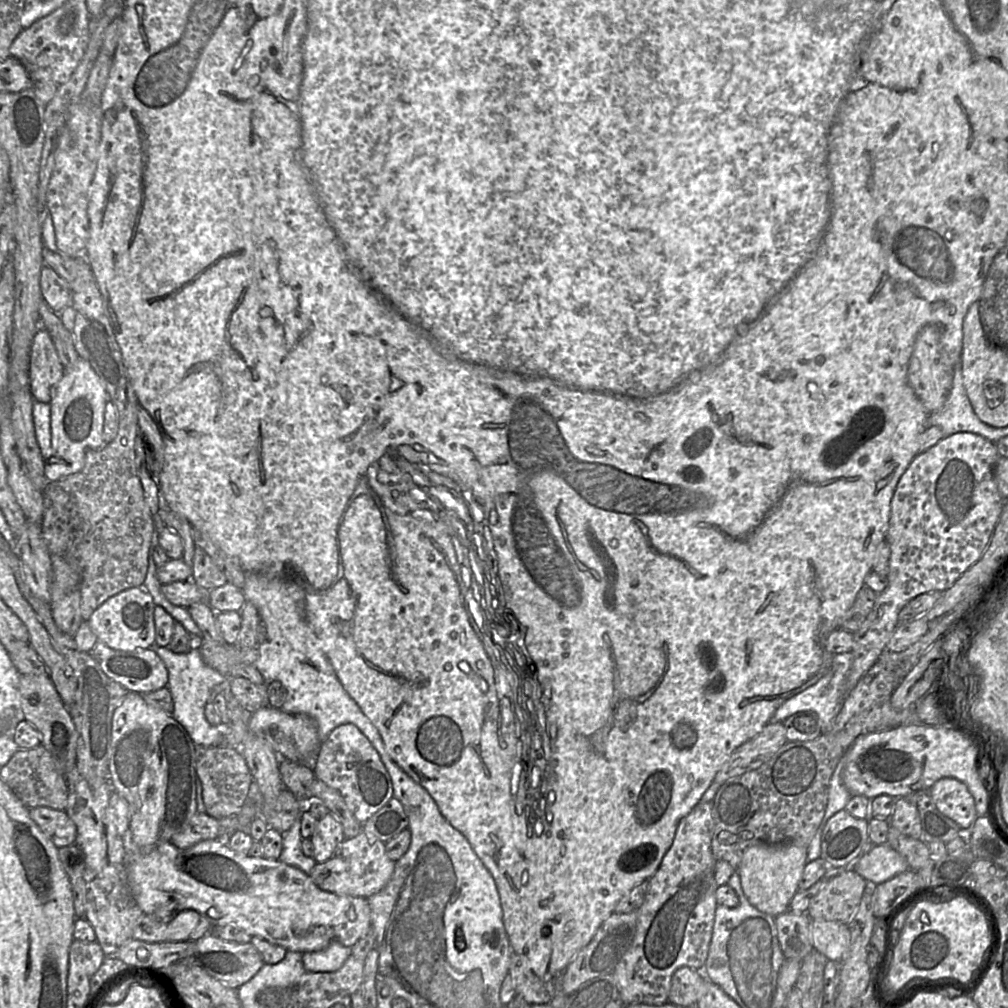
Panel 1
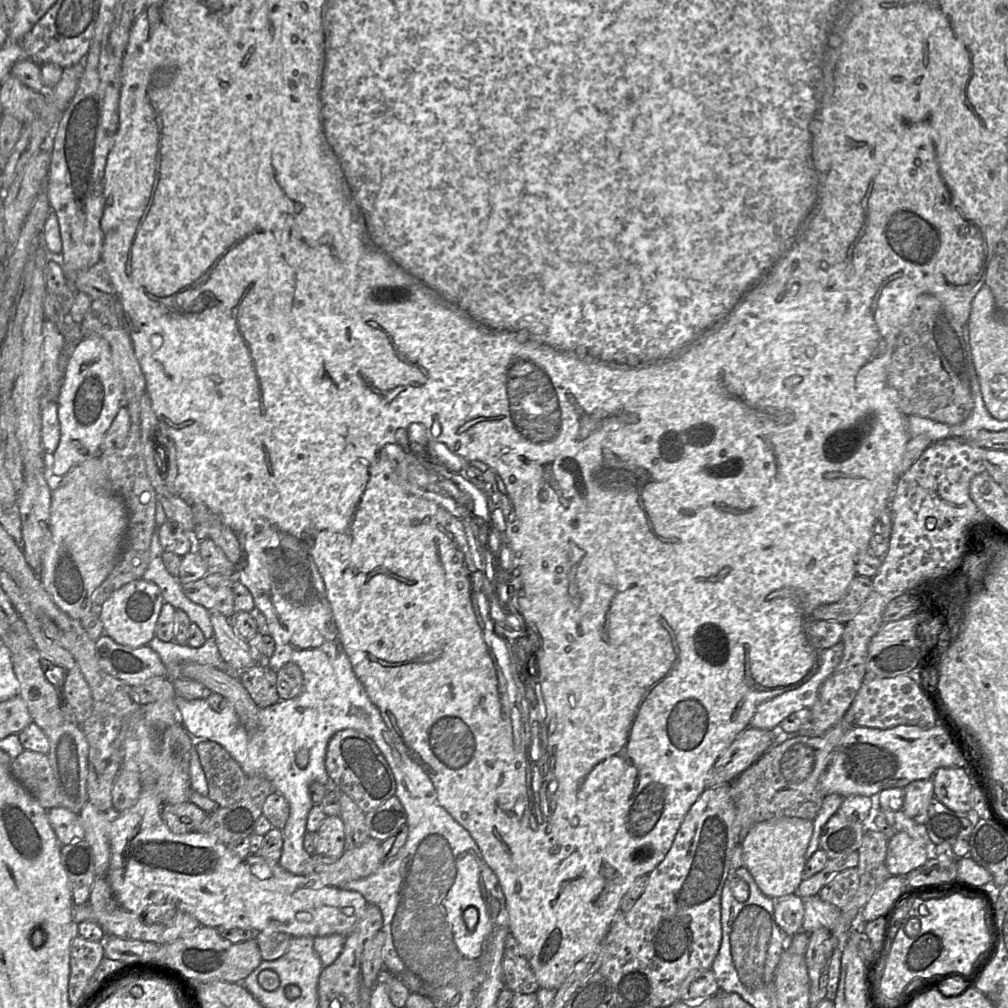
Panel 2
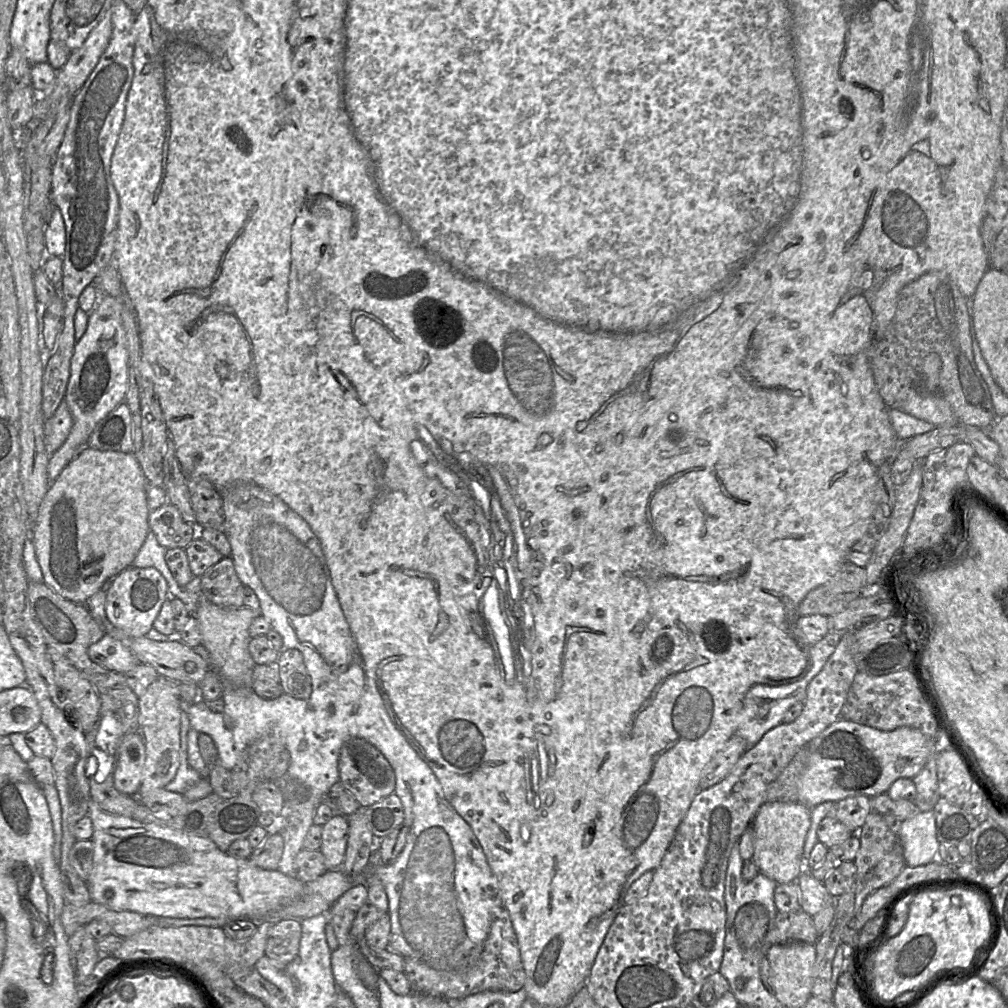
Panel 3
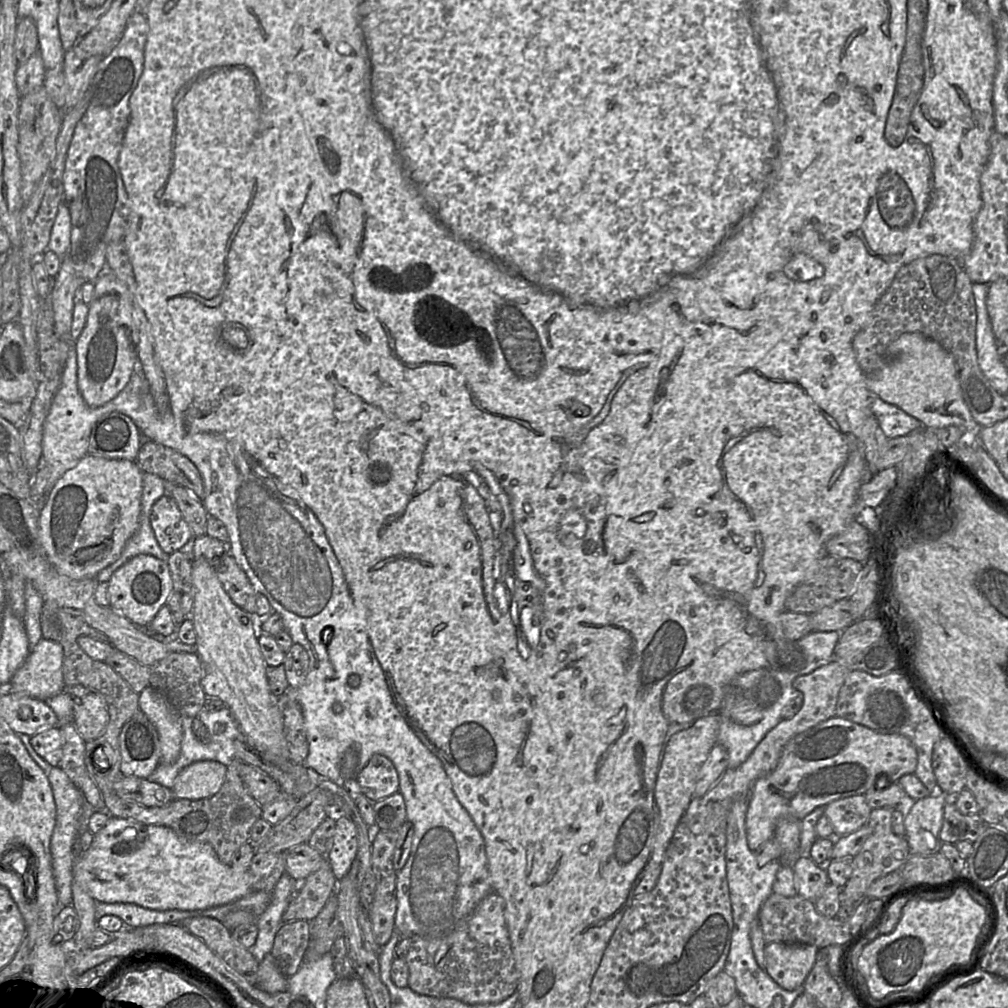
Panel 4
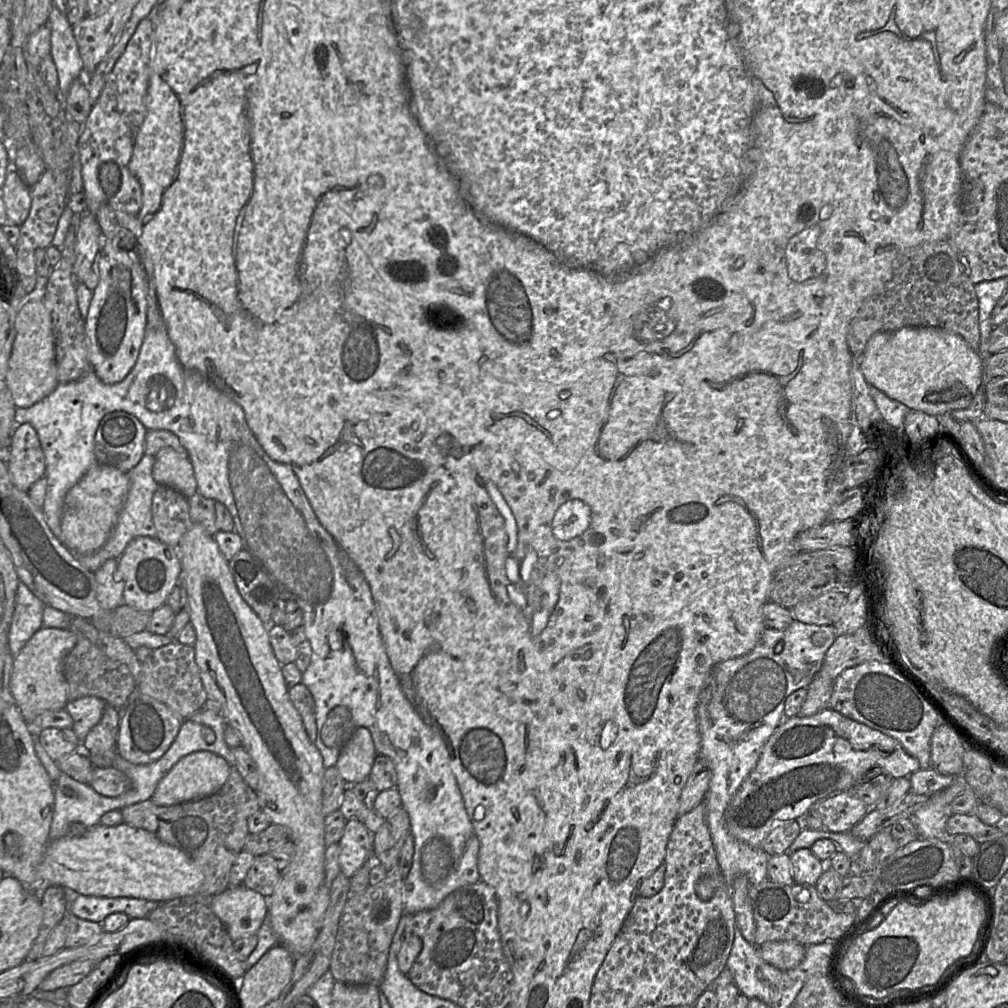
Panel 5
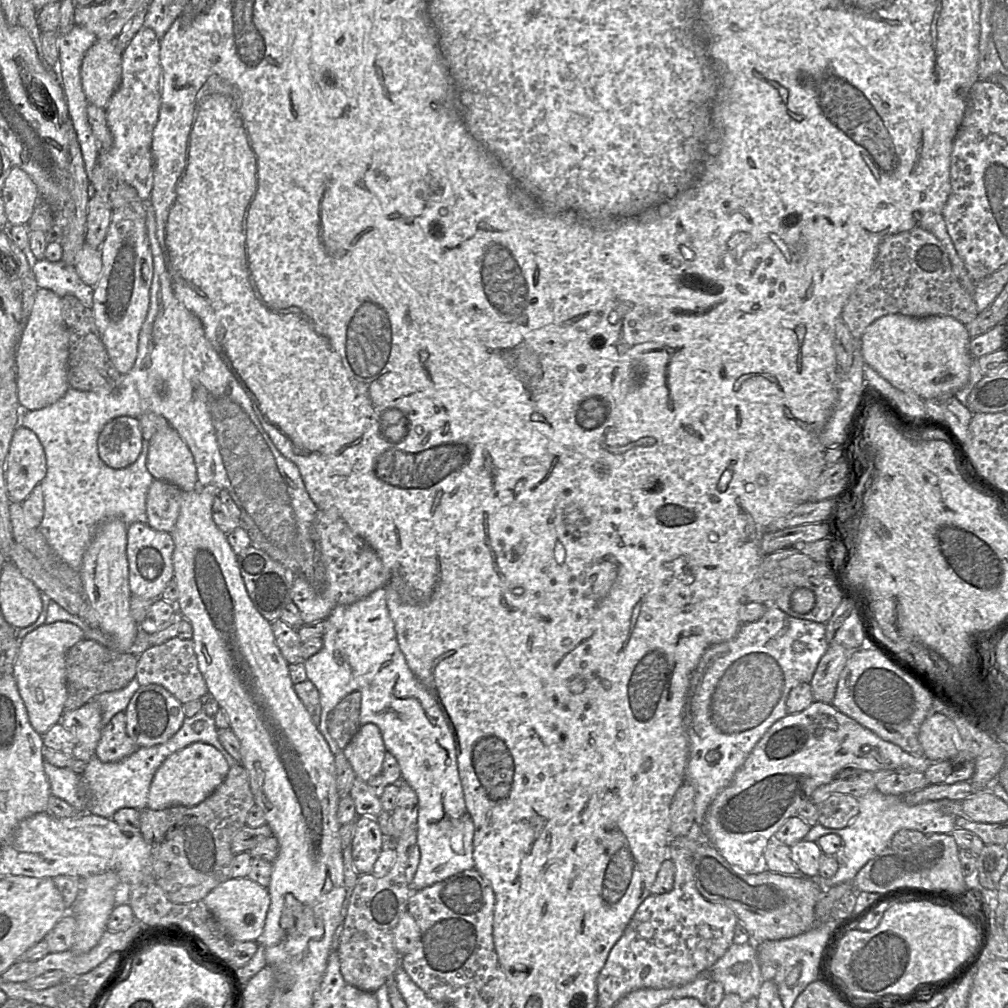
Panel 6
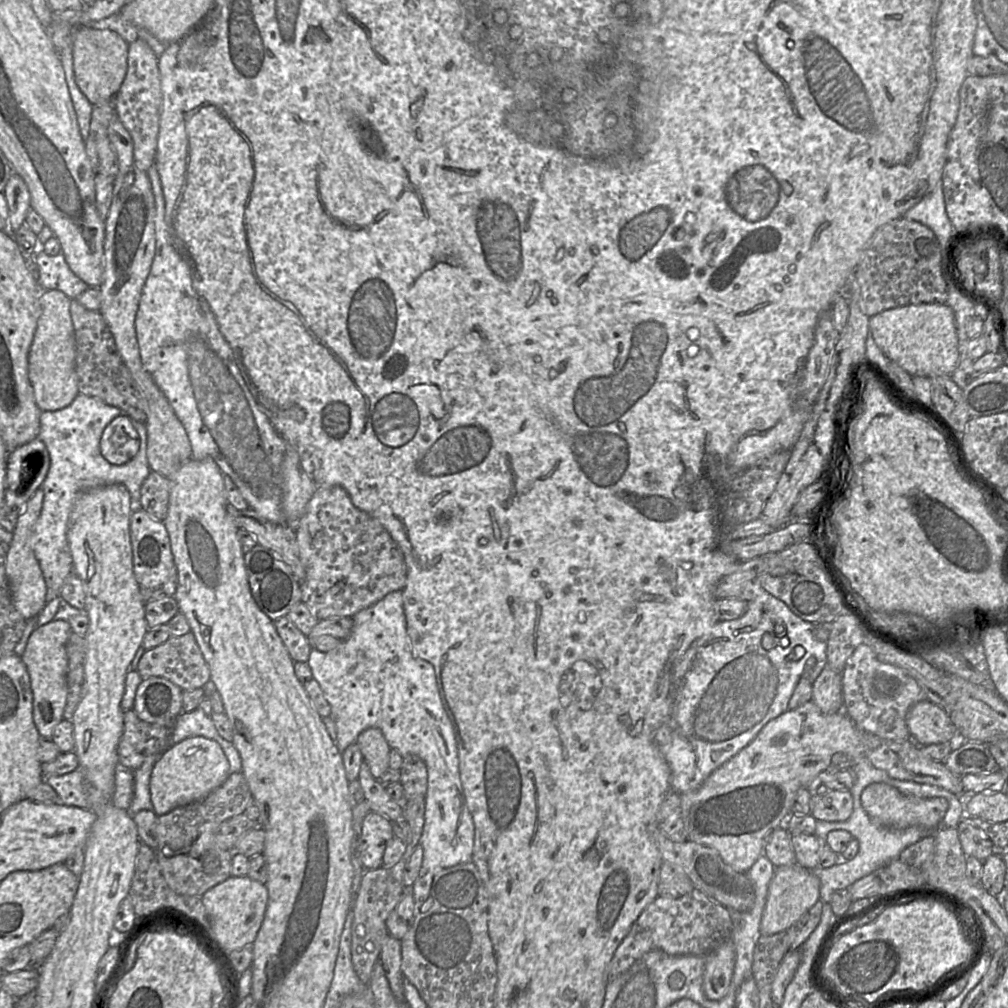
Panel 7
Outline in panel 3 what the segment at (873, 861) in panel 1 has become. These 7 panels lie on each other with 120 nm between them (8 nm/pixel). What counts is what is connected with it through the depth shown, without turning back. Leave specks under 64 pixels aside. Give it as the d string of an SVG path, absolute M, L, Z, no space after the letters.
M933 810L920 811L914 817L902 821L898 837L906 866L926 865L938 857L940 842L936 837Z

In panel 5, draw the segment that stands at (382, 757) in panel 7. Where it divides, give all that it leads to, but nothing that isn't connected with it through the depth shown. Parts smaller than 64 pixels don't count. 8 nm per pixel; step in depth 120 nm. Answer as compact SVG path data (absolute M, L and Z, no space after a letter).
M359 727L341 749L335 767L346 784L353 785L369 778L377 755L371 732Z

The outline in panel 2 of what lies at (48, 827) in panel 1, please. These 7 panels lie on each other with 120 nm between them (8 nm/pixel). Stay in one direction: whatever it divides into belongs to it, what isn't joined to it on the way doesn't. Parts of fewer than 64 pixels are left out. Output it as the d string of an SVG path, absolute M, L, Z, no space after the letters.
M58 806L47 811L47 817L61 846L84 840L85 832L79 814Z

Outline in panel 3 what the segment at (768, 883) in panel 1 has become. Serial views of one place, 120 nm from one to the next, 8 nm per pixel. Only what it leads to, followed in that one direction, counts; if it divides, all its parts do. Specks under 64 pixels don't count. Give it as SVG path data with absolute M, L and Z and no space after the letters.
M766 802L751 822L754 852L751 858L762 873L777 884L796 881L805 868L803 847L810 827L811 808L801 803Z

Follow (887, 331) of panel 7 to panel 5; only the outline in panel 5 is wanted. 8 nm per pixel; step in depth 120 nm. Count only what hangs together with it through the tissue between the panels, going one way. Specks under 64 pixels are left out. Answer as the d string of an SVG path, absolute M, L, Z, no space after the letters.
M903 327L894 332L877 332L868 340L859 357L860 370L867 383L909 409L931 416L967 408L982 383L986 385L983 357L958 334L937 327Z

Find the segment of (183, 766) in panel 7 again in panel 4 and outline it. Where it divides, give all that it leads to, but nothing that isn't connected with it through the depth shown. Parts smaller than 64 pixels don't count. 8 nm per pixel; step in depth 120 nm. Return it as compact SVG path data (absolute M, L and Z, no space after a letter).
M212 760L198 761L185 767L176 777L172 792L174 800L201 800L214 796L222 787L227 766Z

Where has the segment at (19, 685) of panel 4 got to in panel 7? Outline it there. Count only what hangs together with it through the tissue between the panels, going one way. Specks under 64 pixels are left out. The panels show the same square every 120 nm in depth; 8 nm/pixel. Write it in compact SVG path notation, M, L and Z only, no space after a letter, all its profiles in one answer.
M64 620L51 621L36 628L30 635L21 656L29 674L32 691L32 716L39 735L51 739L54 728L63 720L67 699L67 653L66 643L74 633Z

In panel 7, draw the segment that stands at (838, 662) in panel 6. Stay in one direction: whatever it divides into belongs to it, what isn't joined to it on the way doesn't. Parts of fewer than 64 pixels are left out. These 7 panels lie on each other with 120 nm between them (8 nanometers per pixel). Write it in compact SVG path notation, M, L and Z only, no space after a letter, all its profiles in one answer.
M825 666L812 684L812 699L824 714L843 711L841 674Z

